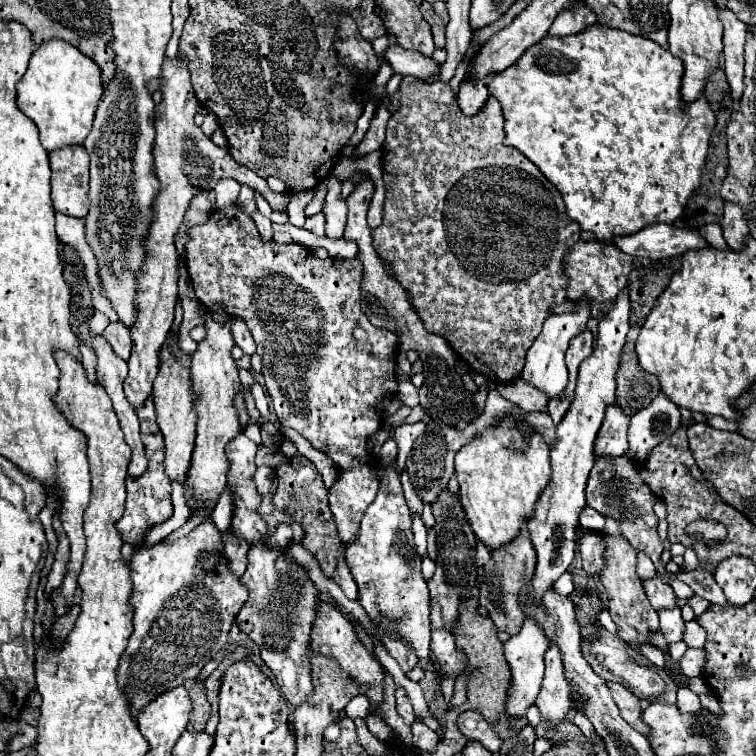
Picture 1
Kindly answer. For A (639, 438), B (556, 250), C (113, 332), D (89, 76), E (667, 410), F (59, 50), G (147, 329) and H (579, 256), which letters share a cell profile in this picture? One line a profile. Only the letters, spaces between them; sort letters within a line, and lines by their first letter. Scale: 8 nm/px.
A E
B
C
D F
G
H

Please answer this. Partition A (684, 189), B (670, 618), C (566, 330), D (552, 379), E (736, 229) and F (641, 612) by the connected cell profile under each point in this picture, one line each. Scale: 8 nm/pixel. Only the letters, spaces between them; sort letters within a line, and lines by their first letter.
A
B
C D
E
F

